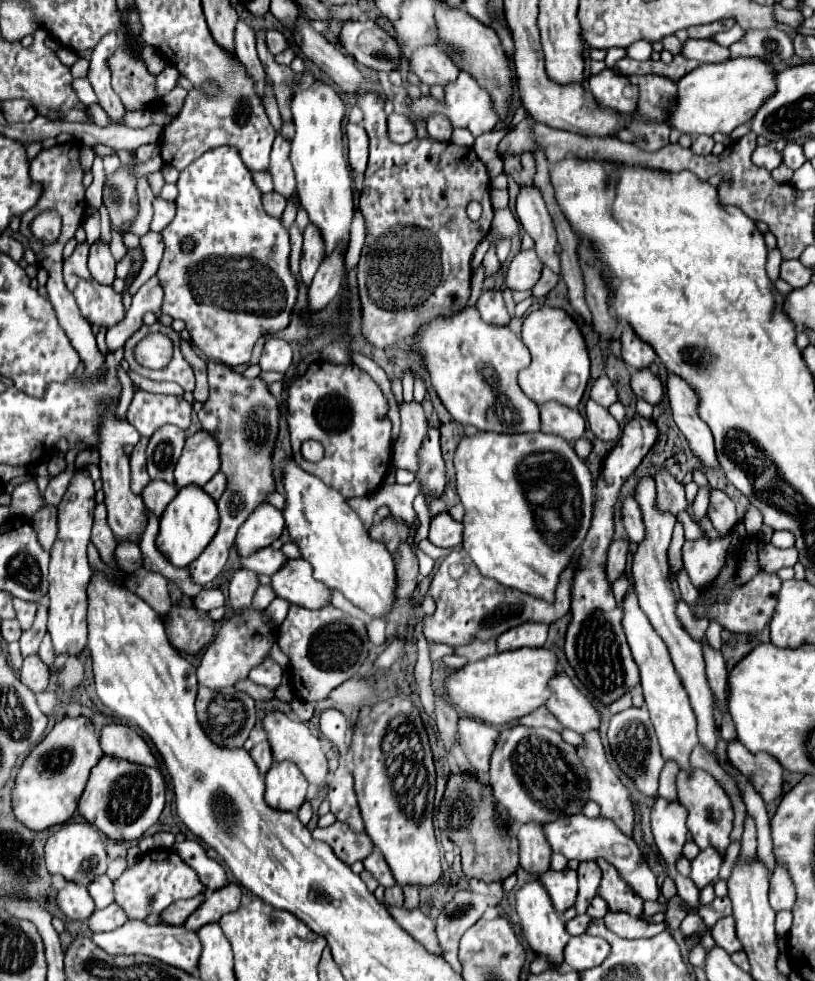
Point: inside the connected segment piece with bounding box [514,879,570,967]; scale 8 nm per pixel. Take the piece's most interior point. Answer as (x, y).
(542, 927)

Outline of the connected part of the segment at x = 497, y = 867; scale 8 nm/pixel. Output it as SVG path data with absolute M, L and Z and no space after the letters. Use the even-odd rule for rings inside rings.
M450 771L450 777L446 781L446 791L438 809L438 827L454 841L454 845L460 847L462 855L462 871L470 877L478 877L486 883L490 881L502 881L508 875L512 875L518 865L520 865L520 855L518 855L518 837L516 833L508 827L504 831L498 829L496 823L496 799L492 795L490 783L482 775L468 775L464 771Z

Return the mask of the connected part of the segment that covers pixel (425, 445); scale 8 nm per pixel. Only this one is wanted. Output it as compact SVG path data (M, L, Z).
M428 425L428 433L418 449L418 471L420 493L426 497L426 505L440 499L444 493L444 459L440 453L440 431Z

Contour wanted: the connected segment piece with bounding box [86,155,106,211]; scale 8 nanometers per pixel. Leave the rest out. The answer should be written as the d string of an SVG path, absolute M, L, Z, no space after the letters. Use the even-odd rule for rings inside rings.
M96 155L96 159L94 159L92 173L94 173L94 181L86 189L86 201L88 201L88 207L92 211L100 211L100 205L102 205L102 187L104 187L104 177L106 177L106 173L102 169L102 157L100 155Z

